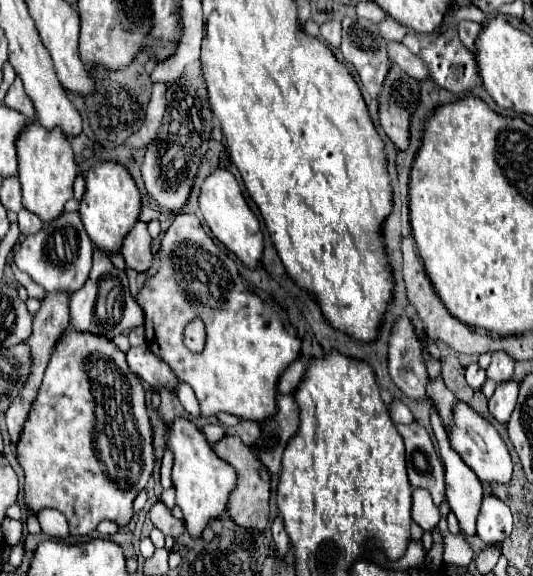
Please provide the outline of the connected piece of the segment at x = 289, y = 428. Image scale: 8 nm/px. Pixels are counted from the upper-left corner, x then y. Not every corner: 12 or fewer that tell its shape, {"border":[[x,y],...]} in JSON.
{"border":[[276,395],[276,415],[264,421],[256,459],[280,473],[284,447],[298,429],[292,395]]}

